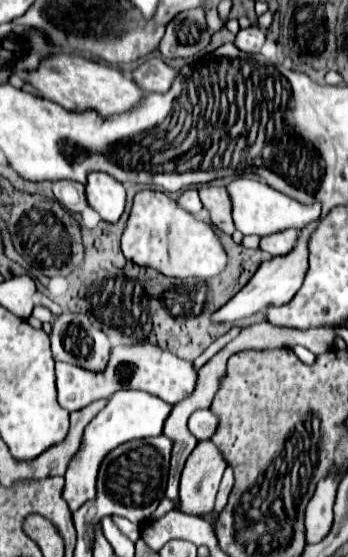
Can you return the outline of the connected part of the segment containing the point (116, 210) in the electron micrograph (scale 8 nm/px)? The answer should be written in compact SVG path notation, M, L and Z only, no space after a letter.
M90 173L88 183L86 183L86 201L88 205L106 221L106 223L116 223L120 215L124 213L124 203L126 203L126 193L124 185L112 175L104 173Z

